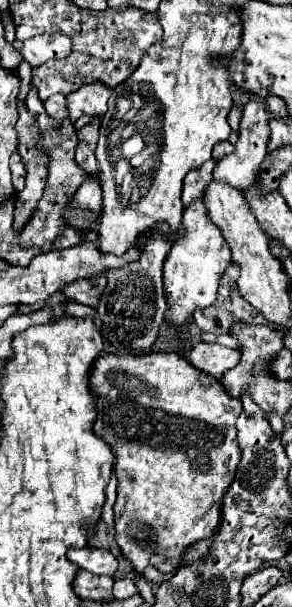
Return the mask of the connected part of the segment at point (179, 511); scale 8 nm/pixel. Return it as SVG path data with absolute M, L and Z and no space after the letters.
M178 353L104 355L96 359L90 371L90 387L98 393L94 433L116 451L116 545L136 573L144 573L152 565L162 573L174 575L184 561L186 549L212 537L220 525L222 499L240 461L234 427L242 411L240 399L232 397L218 379L198 371Z

